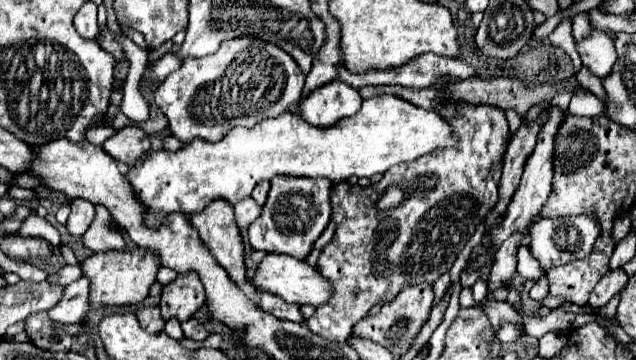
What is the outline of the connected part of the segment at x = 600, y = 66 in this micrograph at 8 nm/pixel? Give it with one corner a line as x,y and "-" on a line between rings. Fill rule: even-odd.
593,30
583,40
575,42
575,48
581,56
581,62
599,78
605,78
605,74
609,74
617,58
613,40
605,32
597,32
597,30

